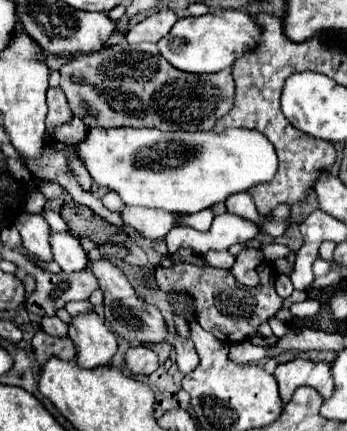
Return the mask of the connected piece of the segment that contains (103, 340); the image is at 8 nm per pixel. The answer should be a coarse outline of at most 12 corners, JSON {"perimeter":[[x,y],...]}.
{"perimeter":[[96,313],[72,317],[82,369],[108,365],[116,335]]}

